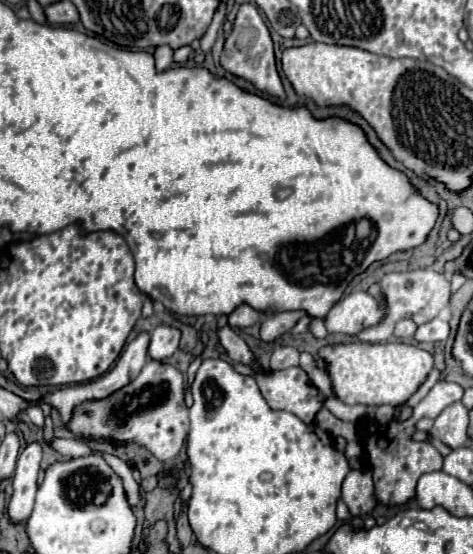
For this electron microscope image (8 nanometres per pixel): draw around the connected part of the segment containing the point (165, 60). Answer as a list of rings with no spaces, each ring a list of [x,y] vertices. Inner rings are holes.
[[[160,45],[154,49],[154,57],[156,57],[156,69],[158,71],[164,71],[168,67],[172,67],[172,55],[174,55],[174,49],[170,45]]]

